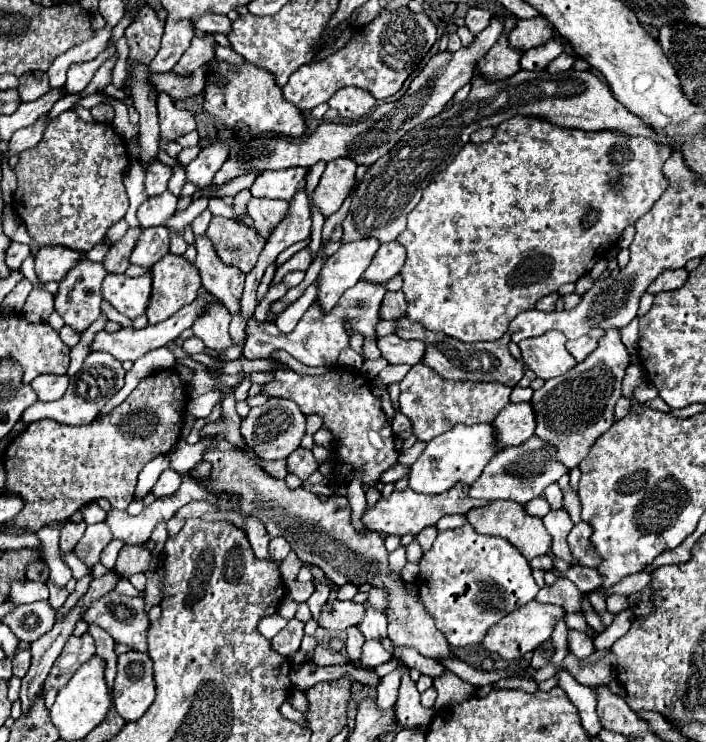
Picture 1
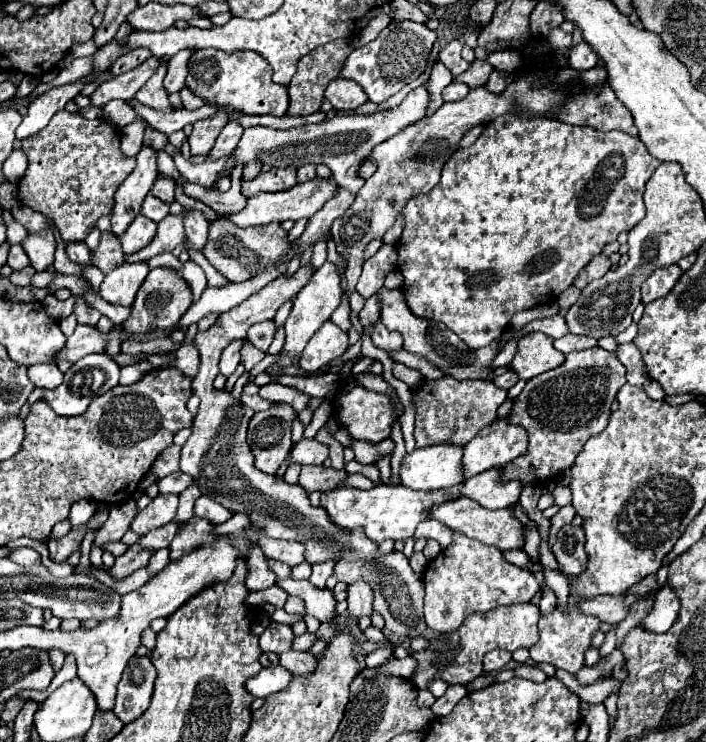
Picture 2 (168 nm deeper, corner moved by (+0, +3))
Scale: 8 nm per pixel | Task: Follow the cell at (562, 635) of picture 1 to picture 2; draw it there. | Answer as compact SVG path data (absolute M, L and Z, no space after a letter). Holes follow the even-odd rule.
M545 582L540 586L542 591L542 598L539 602L539 608L541 613L552 613L557 605L557 598L555 593L548 587Z

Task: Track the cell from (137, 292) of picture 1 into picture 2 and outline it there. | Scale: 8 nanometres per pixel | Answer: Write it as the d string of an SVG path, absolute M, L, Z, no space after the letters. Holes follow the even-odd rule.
M123 263L105 275L99 293L105 301L113 305L131 307L135 293L141 287L147 273L149 273L147 263Z

